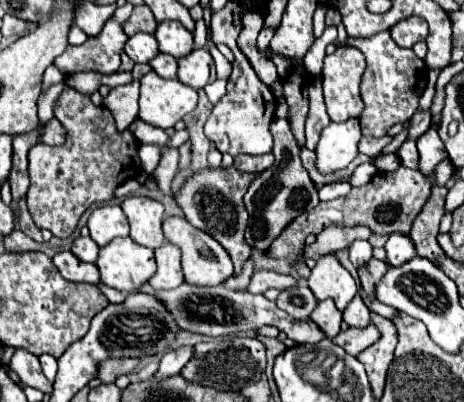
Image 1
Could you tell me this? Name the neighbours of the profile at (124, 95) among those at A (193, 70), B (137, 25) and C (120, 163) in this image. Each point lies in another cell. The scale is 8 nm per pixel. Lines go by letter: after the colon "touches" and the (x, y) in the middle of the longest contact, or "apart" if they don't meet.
A: apart
B: apart
C: touches (114, 118)

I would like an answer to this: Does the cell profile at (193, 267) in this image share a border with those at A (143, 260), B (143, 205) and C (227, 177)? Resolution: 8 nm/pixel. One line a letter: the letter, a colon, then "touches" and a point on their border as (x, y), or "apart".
A: apart
B: touches (162, 230)
C: touches (212, 238)

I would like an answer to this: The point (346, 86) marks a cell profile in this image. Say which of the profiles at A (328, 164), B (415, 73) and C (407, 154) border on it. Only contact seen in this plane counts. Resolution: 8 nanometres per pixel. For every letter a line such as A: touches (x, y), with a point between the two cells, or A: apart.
A: touches (346, 119)
B: touches (362, 76)
C: apart

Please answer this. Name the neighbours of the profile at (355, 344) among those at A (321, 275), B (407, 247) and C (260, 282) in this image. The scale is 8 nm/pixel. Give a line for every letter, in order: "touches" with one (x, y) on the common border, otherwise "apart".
A: apart
B: apart
C: apart

